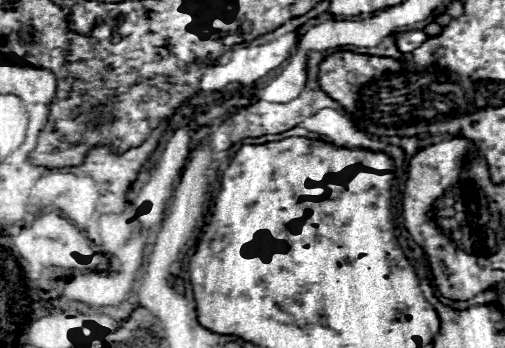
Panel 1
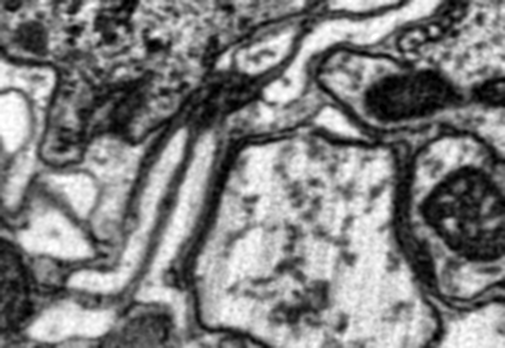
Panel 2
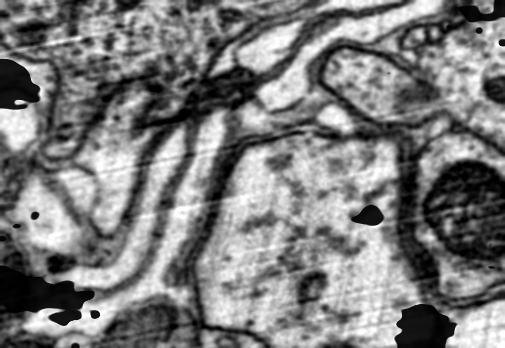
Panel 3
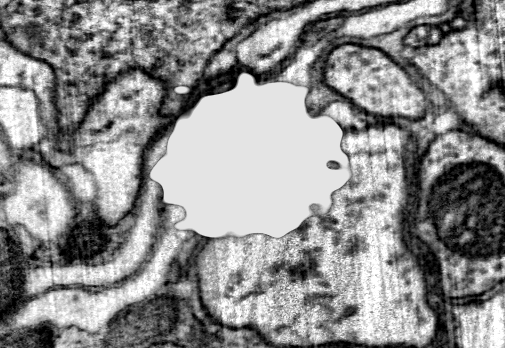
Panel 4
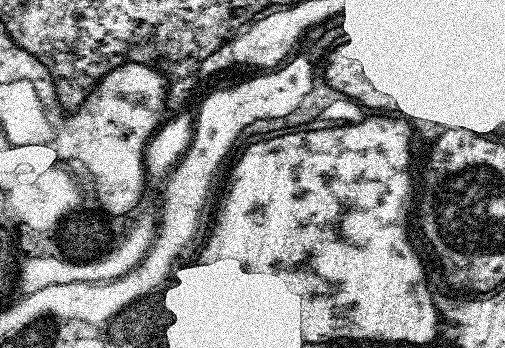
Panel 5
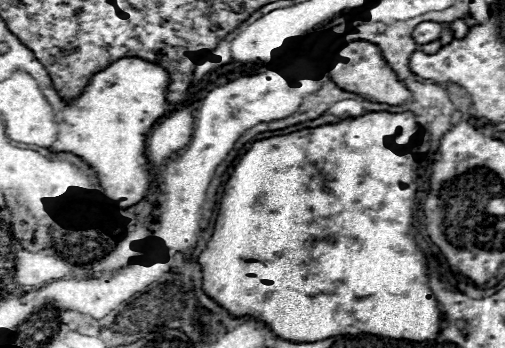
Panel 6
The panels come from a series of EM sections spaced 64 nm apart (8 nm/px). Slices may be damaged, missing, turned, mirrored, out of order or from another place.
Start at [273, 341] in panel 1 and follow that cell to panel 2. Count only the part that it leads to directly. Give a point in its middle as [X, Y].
[303, 255]

